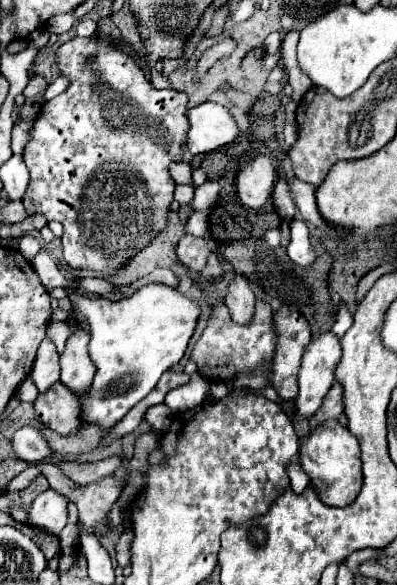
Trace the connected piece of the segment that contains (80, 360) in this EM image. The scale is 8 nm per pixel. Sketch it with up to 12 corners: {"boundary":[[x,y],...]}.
{"boundary":[[73,311],[73,331],[59,355],[61,383],[79,395],[95,367],[87,353],[89,333]]}

